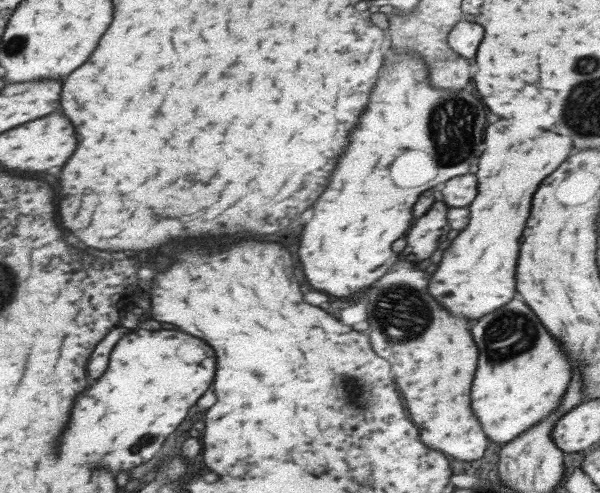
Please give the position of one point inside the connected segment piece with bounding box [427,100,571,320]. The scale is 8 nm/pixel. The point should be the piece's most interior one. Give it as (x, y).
(476, 274)

